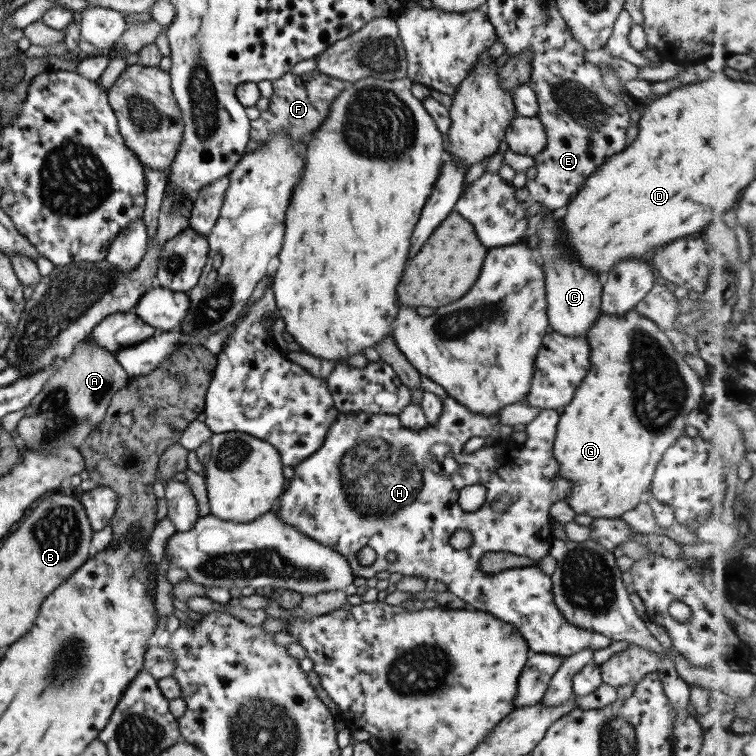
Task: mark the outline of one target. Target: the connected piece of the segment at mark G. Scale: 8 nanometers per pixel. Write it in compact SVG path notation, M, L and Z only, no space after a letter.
M634 309L624 312L622 315L608 315L599 313L594 318L593 324L586 332L586 341L589 347L589 368L581 382L577 385L571 400L563 407L563 412L558 416L556 431L552 447L553 458L557 462L557 475L571 482L571 491L564 500L569 508L577 515L587 515L593 519L619 519L624 512L627 512L644 500L649 490L653 472L667 448L671 448L673 441L684 434L684 426L687 424L695 410L699 409L702 402L702 378L699 369L690 368L681 354L677 353L667 337L652 320L641 316Z

